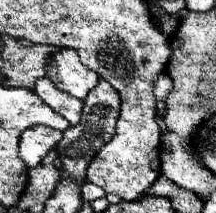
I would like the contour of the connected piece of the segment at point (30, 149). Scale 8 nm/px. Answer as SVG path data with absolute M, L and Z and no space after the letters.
M29 127L23 131L21 135L21 145L19 145L19 157L27 163L27 167L35 167L39 165L39 161L57 147L57 143L61 141L59 131L51 129L51 127Z

